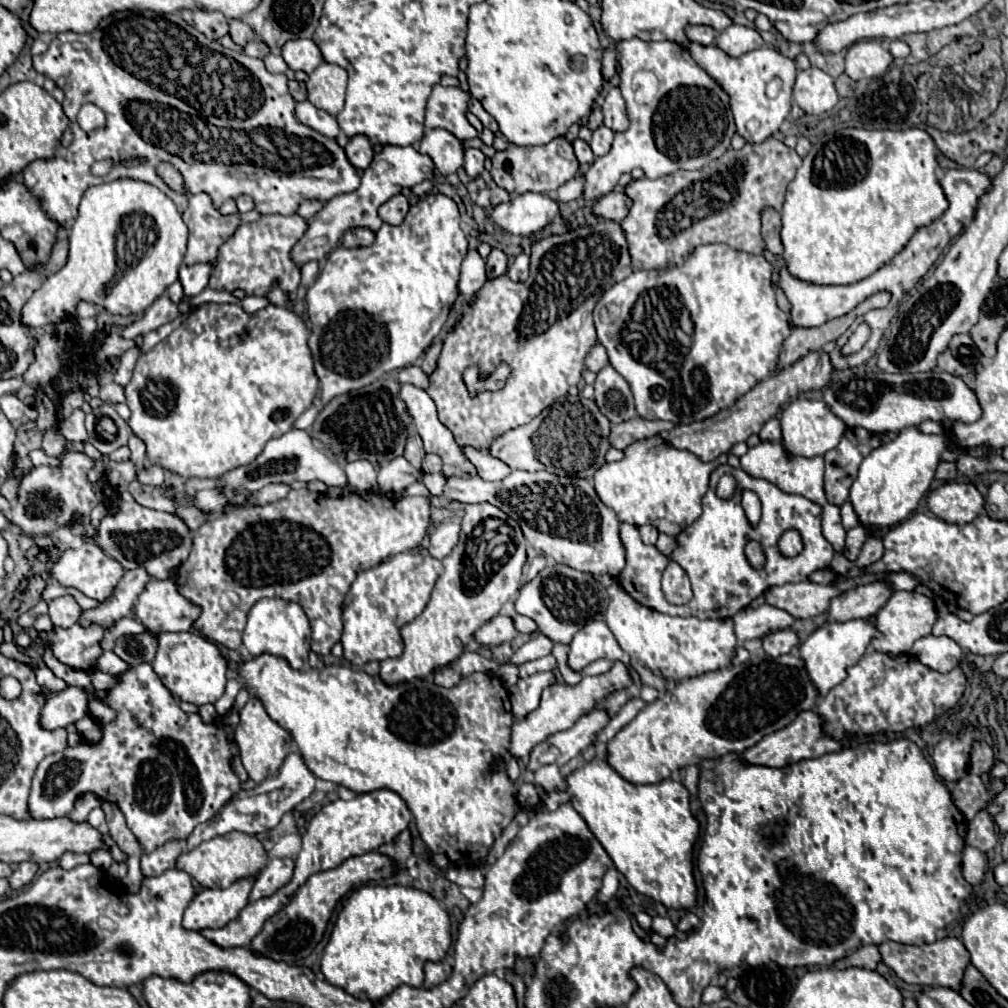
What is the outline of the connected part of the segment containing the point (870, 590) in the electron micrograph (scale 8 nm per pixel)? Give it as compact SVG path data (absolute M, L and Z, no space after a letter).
M873 582L867 586L857 586L849 592L835 596L829 604L829 618L835 622L847 620L867 620L877 614L877 610L889 600L891 588L881 582Z

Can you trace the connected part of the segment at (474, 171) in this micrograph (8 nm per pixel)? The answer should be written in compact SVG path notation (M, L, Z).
M475 148L465 150L465 164L463 164L463 168L465 168L467 176L477 178L483 172L483 162L485 162L485 154L481 150L475 150Z

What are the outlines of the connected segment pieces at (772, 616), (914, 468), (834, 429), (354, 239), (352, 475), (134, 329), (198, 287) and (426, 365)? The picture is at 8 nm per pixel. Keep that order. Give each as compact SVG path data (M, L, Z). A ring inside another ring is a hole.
M761 604L757 608L743 608L741 612L737 612L737 616L733 616L733 622L735 636L739 642L743 642L751 638L763 638L775 630L789 628L795 622L795 618L781 608Z
M917 426L899 430L895 440L875 448L863 460L849 496L861 524L875 524L883 530L903 522L917 508L919 500L929 492L945 448L947 438L943 434L925 434Z
M795 400L791 402L783 414L781 414L781 428L783 428L783 442L787 446L787 450L791 454L797 456L821 456L825 452L829 452L831 448L835 448L841 440L841 436L845 434L847 426L841 418L837 418L831 408L825 402L813 402L813 400Z
M349 228L349 232L345 232L341 244L345 248L357 248L357 246L369 246L375 240L375 234L367 228Z
M357 460L357 462L343 464L343 466L345 466L345 474L347 474L351 486L355 486L363 492L377 492L377 480L375 480L377 472L371 462Z
M159 296L143 314L141 320L129 324L123 330L123 338L137 338L143 336L167 322L173 322L179 316L179 308L175 302L169 300L169 296Z
M193 264L193 266L181 266L179 268L179 282L187 296L197 296L203 288L207 288L211 276L209 264Z
M433 344L427 349L422 365L422 369L426 374L431 374L435 370L441 349L442 345L438 344Z

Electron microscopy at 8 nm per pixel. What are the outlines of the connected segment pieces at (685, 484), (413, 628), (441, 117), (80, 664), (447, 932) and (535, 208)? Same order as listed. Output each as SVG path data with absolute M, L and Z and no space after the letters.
M661 436L649 440L637 440L623 450L623 460L601 466L593 476L593 486L601 502L617 512L621 522L643 526L653 524L659 532L677 536L685 526L693 524L701 516L701 498L709 488L709 474L723 462L727 454L717 460L703 462L689 450L669 446Z
M459 540L459 544L453 548L453 552L447 558L443 558L445 572L439 576L425 610L413 622L405 624L401 628L405 652L399 658L381 662L379 676L383 678L383 682L399 684L405 680L425 678L425 676L433 674L433 670L437 666L445 666L445 664L457 660L465 648L459 638L459 630L465 626L467 632L475 632L475 628L483 626L493 616L497 616L501 606L511 596L517 594L517 590L521 586L521 578L523 578L523 564L527 560L525 546L517 544L517 552L513 552L513 556L509 556L509 564L505 564L505 568L501 568L501 572L497 572L497 576L493 576L493 580L489 580L489 584L485 584L485 588L481 588L481 592L465 592L461 588L461 556L465 556L465 540Z
M441 84L433 86L425 108L425 128L443 128L459 140L475 138L477 130L465 116L467 98L469 94L461 88L445 88Z
M75 624L67 630L55 626L51 632L39 632L39 638L47 648L51 648L59 662L71 666L73 670L95 670L95 660L103 652L99 644L103 632L105 630L97 628L97 624L89 624L89 628Z
M363 886L355 890L337 918L329 944L323 950L321 972L333 986L343 988L359 1000L381 1000L397 986L407 984L413 988L423 986L425 962L443 960L451 946L451 920L445 908L427 892L405 886Z
M525 192L507 204L495 206L491 220L505 232L529 236L545 228L559 214L559 202L547 194Z

